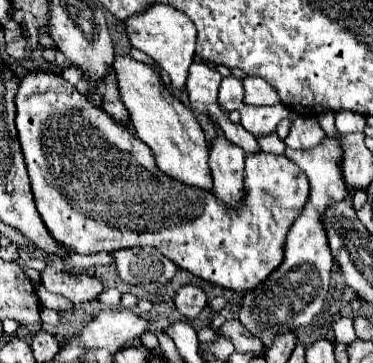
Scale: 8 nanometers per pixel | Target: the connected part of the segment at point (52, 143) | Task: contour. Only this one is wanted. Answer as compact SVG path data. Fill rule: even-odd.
M32 71L20 79L16 93L16 129L28 167L34 199L48 231L74 253L118 251L130 247L158 247L162 255L192 275L244 295L264 283L284 261L284 243L292 223L308 201L308 179L284 155L256 153L246 155L244 201L240 209L228 209L216 195L174 181L164 175L152 151L128 127L116 123L104 109L80 95L62 75ZM94 173L104 173L100 191L94 185Z

